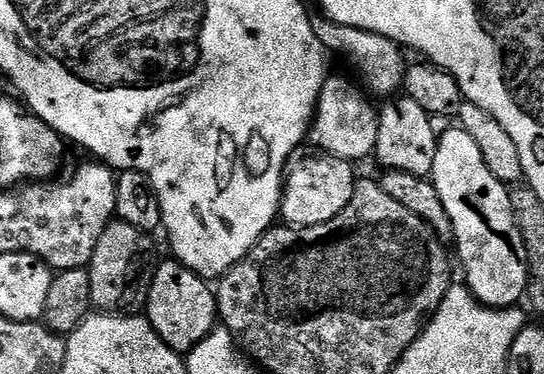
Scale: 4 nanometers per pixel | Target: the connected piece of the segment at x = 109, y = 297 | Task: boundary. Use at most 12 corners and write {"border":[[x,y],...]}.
{"border":[[119,219],[88,265],[99,313],[137,316],[156,267],[154,239]]}

